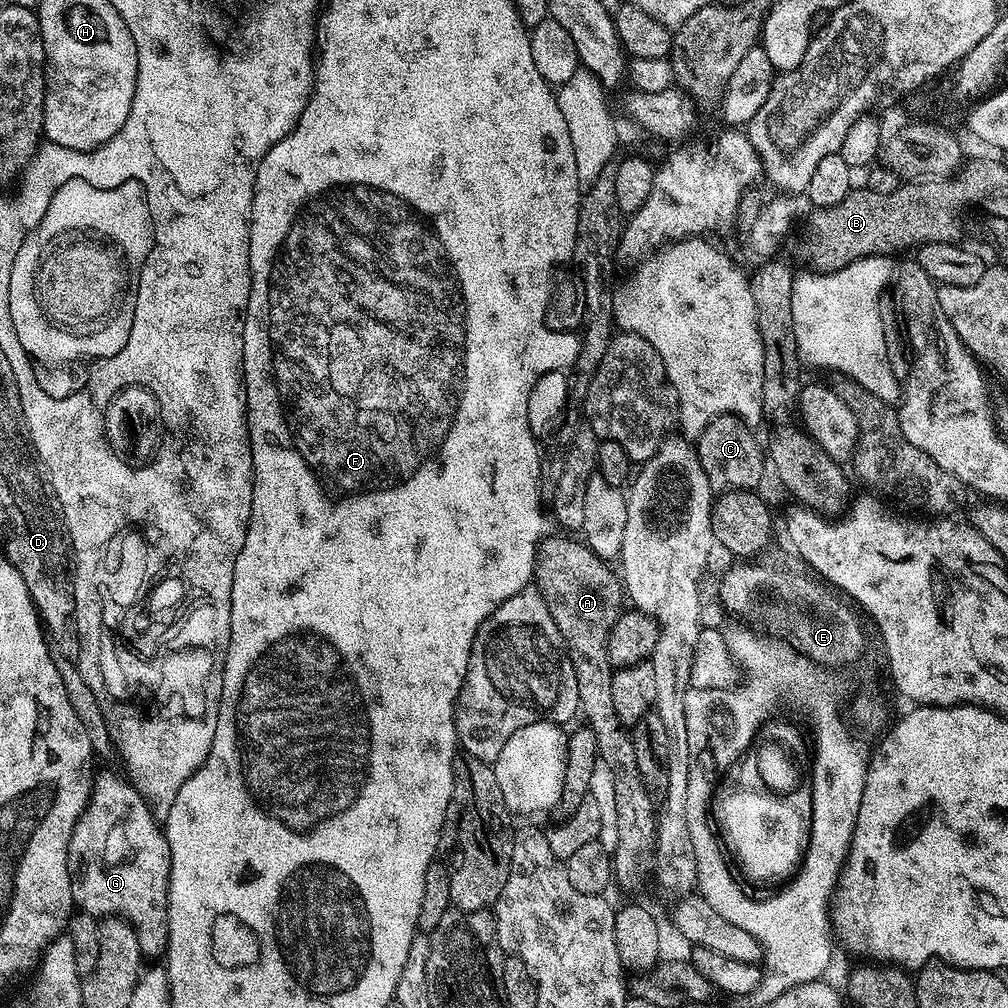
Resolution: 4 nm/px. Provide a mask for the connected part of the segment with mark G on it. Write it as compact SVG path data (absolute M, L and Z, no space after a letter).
M112 772L95 777L88 809L80 816L68 847L68 873L72 883L72 902L79 911L97 918L122 916L138 934L138 946L145 957L165 955L168 947L168 883L170 846L161 821L140 797L135 785Z

